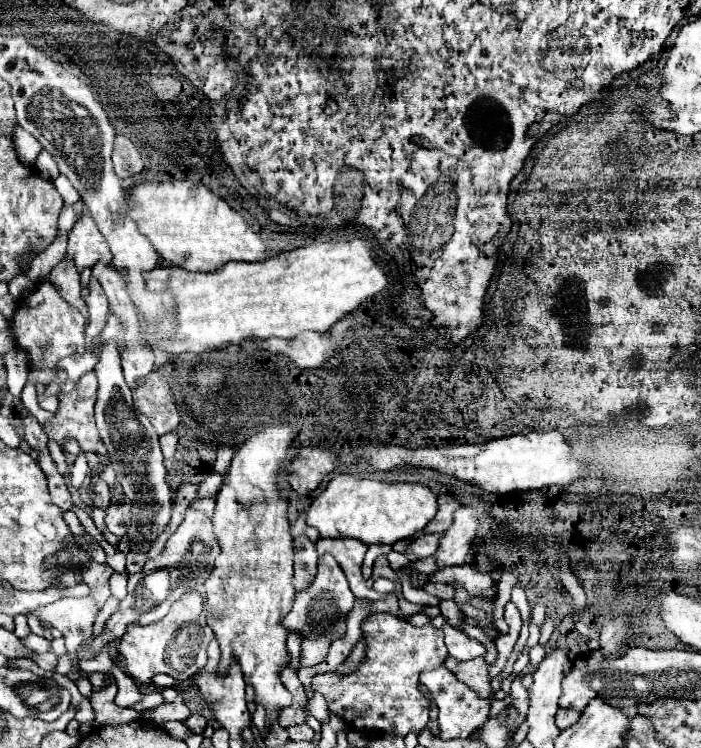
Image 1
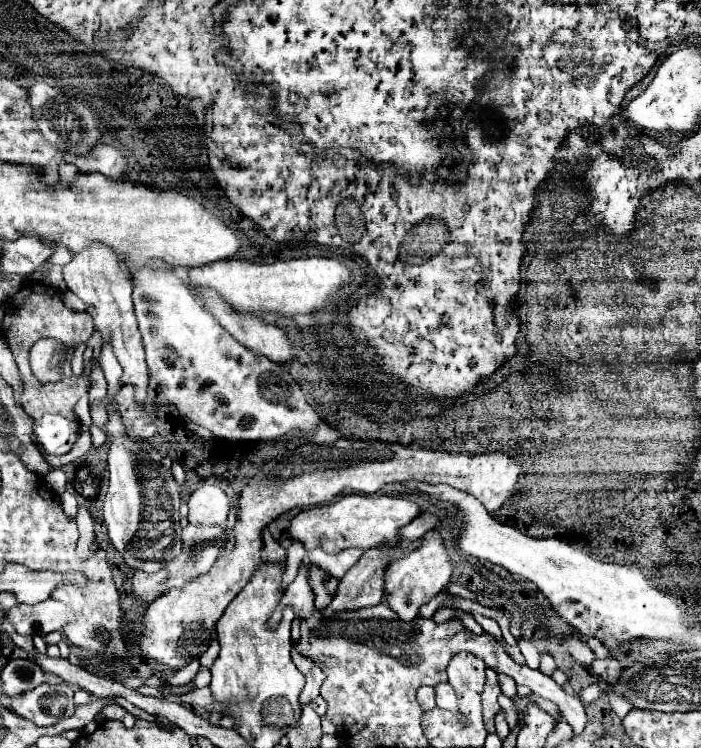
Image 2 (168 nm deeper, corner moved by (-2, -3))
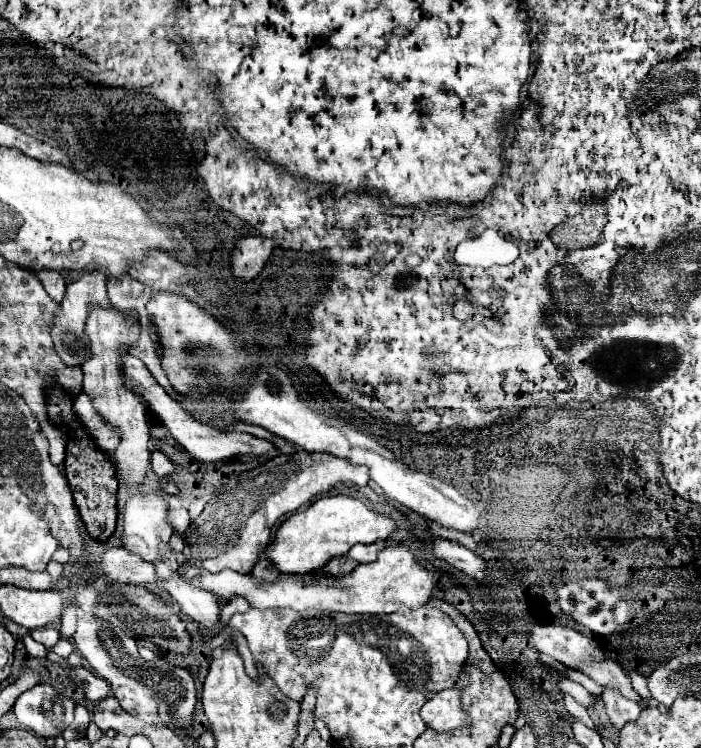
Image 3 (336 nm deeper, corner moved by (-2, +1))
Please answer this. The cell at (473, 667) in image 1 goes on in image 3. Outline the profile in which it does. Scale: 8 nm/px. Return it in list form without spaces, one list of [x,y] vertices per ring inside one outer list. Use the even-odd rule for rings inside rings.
[[[457,689],[435,693],[423,705],[421,717],[427,727],[435,731],[453,731],[467,725],[467,715],[461,709],[461,693]]]

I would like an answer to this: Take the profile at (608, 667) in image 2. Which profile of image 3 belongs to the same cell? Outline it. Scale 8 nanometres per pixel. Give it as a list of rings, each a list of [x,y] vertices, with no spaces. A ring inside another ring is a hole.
[[[605,689],[605,693],[601,695],[603,703],[605,703],[605,711],[607,711],[607,717],[609,721],[621,729],[625,723],[629,721],[637,721],[639,719],[639,713],[641,713],[641,707],[625,697],[621,697],[615,689]]]

